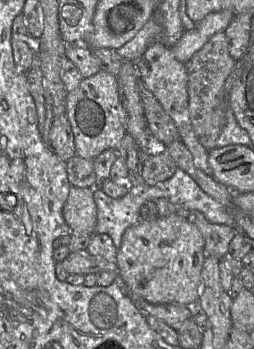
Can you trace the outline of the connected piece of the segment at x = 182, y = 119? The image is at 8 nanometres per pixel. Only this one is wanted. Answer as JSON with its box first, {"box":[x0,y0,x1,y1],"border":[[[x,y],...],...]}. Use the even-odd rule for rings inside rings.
{"box":[135,42,212,175],"border":[[[155,42],[147,47],[142,57],[135,62],[135,66],[138,72],[138,78],[142,80],[146,88],[162,106],[165,113],[173,120],[179,131],[180,140],[191,153],[195,166],[207,175],[212,175],[212,170],[208,163],[209,151],[199,142],[190,119],[188,74],[185,63],[178,61],[174,57],[171,47],[167,47],[160,42]]]}

